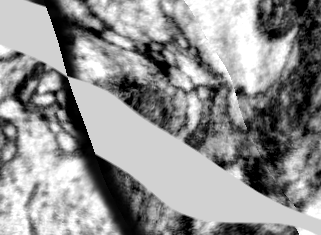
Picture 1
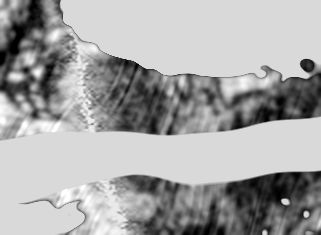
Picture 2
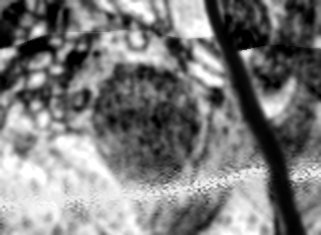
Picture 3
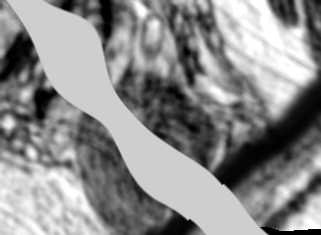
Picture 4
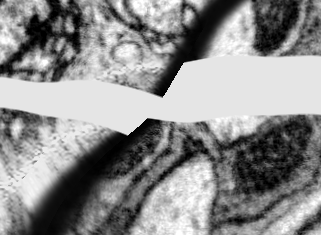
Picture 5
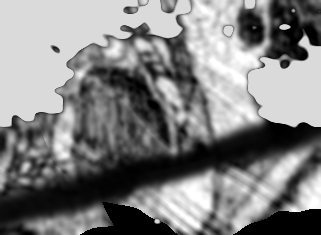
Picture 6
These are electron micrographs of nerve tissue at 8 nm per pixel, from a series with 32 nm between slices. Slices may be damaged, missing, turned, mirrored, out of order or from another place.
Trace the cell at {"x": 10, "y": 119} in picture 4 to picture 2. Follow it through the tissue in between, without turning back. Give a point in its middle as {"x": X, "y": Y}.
{"x": 18, "y": 78}

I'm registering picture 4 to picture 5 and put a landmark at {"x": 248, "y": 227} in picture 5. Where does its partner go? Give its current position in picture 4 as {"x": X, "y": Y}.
{"x": 255, "y": 189}

